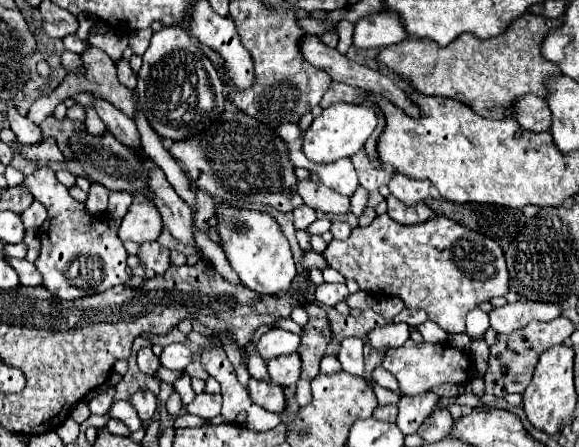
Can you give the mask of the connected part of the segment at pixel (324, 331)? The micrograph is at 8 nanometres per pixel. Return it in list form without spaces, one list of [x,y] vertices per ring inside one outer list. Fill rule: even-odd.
[[[315,303],[305,305],[305,311],[309,315],[309,321],[303,327],[301,347],[299,347],[299,357],[301,357],[301,379],[297,381],[299,407],[305,407],[311,401],[309,383],[319,373],[319,363],[331,341],[331,327],[327,313]]]

